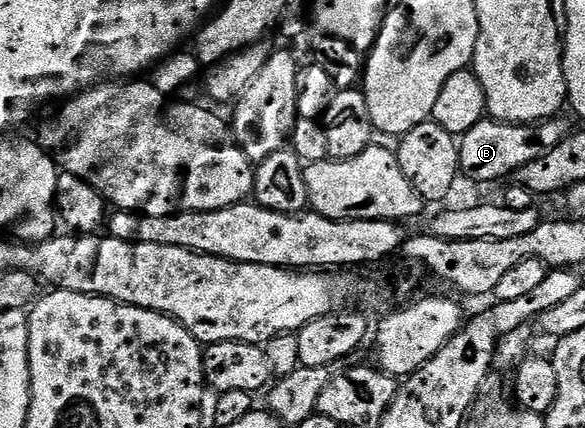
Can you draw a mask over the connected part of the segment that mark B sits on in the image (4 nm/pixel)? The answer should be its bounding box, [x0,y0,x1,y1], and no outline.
[458,118,569,184]

